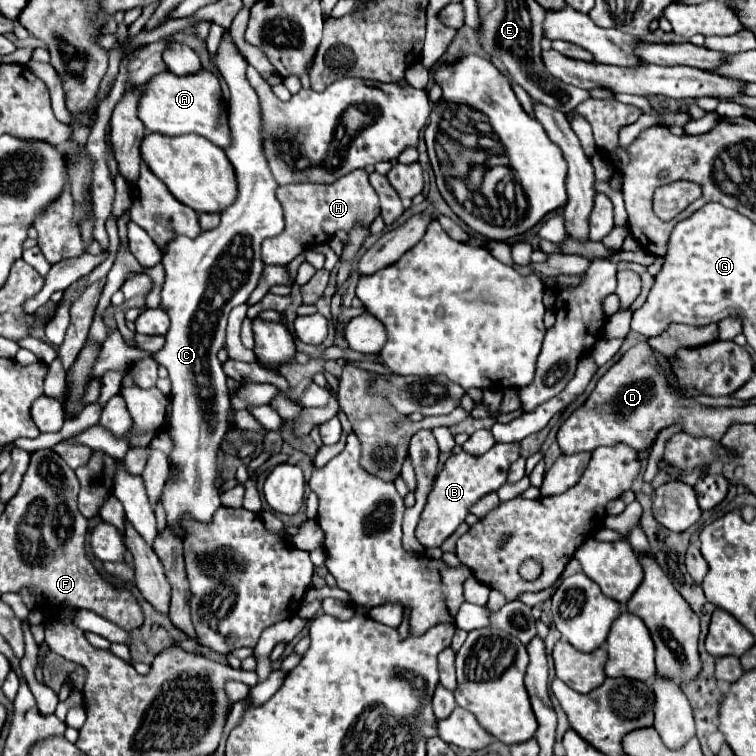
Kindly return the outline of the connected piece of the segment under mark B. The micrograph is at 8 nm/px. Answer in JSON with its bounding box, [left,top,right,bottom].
[416,441,520,547]

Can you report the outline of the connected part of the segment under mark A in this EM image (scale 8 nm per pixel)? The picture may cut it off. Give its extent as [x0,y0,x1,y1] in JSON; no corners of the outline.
[138,69,232,149]

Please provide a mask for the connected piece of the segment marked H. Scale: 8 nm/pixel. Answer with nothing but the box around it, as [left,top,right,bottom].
[262,169,380,265]

